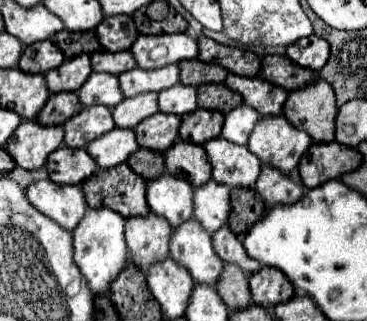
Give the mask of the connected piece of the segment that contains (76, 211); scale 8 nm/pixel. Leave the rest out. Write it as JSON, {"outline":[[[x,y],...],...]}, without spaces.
{"outline":[[[41,179],[31,183],[25,189],[25,195],[37,211],[51,217],[67,231],[77,227],[87,209],[81,185],[59,185],[51,179]]]}

